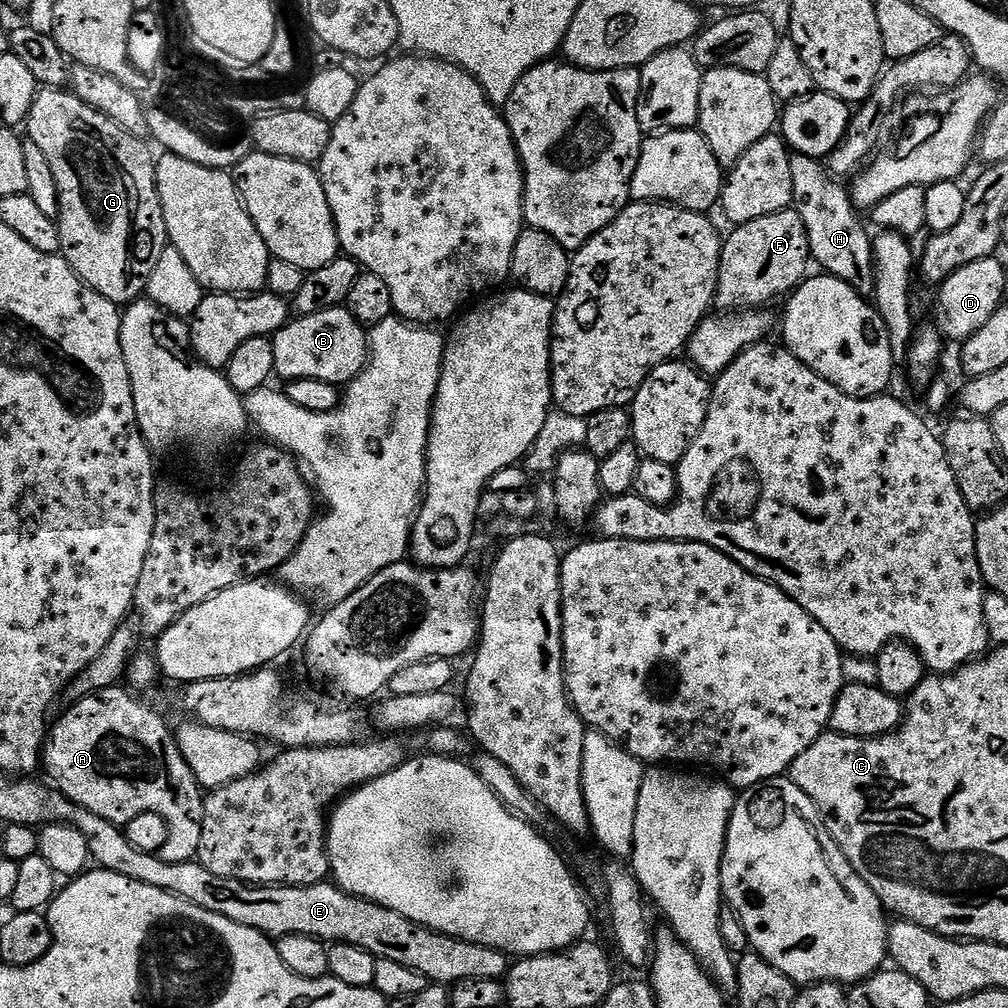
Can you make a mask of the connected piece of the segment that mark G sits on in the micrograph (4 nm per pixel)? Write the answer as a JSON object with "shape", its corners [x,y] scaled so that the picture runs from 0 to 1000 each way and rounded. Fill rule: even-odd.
{"shape":[[[44,87],[43,89],[37,90],[36,96],[34,97],[34,105],[30,109],[26,120],[26,131],[27,138],[34,141],[34,145],[38,145],[38,149],[42,149],[42,153],[46,153],[46,161],[50,161],[50,169],[54,172],[54,181],[58,183],[58,200],[60,201],[60,213],[58,215],[58,221],[60,223],[60,248],[59,253],[63,254],[63,259],[71,265],[73,272],[77,272],[79,279],[85,284],[89,284],[97,292],[101,292],[101,296],[105,296],[110,302],[116,304],[126,304],[142,295],[147,288],[147,281],[149,280],[149,272],[153,272],[153,264],[157,264],[157,256],[161,256],[161,248],[165,248],[169,245],[167,240],[167,229],[165,228],[165,216],[161,212],[161,204],[159,203],[159,193],[155,188],[155,159],[149,148],[143,144],[142,138],[130,135],[125,129],[121,129],[113,121],[109,121],[109,117],[105,117],[97,109],[93,109],[89,105],[85,105],[85,101],[81,101],[75,96],[69,89],[61,89],[58,87]]]}

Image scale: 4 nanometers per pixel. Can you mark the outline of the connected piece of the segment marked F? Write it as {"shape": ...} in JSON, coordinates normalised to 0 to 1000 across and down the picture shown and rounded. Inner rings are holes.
{"shape":[[[788,208],[760,212],[748,220],[729,223],[714,248],[714,275],[710,281],[711,307],[723,310],[758,308],[765,298],[781,295],[803,273],[806,249],[800,224]]]}

